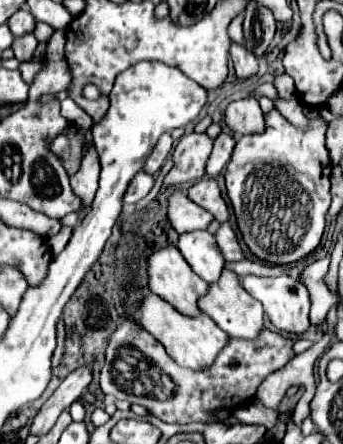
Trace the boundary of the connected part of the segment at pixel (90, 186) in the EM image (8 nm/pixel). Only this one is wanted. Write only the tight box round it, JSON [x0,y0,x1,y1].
[70,147,99,213]

